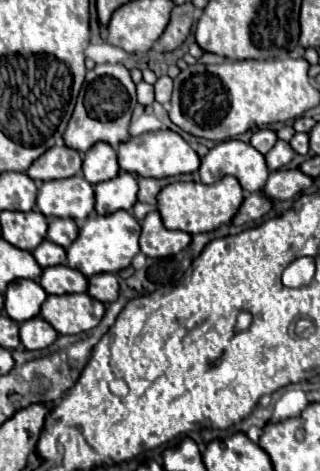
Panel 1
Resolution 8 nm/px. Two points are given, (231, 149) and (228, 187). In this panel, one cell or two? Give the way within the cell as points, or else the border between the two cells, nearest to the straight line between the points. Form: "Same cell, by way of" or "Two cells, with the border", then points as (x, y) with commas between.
Two cells, with the border (197, 179), (202, 181), (202, 184), (210, 185), (220, 181), (224, 176), (232, 175), (240, 182), (245, 193)

